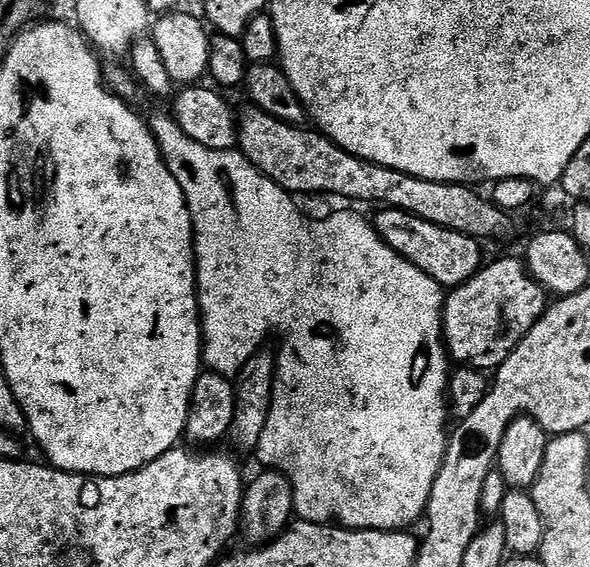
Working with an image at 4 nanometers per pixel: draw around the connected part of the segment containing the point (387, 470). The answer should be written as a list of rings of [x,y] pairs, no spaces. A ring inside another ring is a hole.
[[[156,112],[151,117],[147,117],[146,123],[148,129],[156,137],[156,144],[160,147],[160,154],[164,157],[166,166],[170,170],[170,174],[174,174],[174,178],[178,178],[178,186],[182,186],[182,194],[188,203],[190,210],[190,218],[194,226],[194,238],[196,239],[196,293],[200,295],[200,330],[204,334],[204,342],[202,345],[202,360],[211,371],[217,372],[219,375],[224,375],[229,378],[235,377],[237,372],[242,370],[242,366],[246,366],[246,362],[250,362],[250,358],[258,351],[265,347],[264,339],[268,336],[268,331],[277,332],[281,336],[280,348],[276,352],[276,381],[274,382],[274,390],[272,391],[272,405],[270,406],[270,418],[266,422],[266,430],[262,430],[258,446],[254,450],[254,456],[264,463],[263,467],[268,470],[283,472],[294,490],[294,512],[301,520],[309,520],[315,524],[325,523],[329,519],[328,516],[333,512],[335,519],[346,528],[369,528],[370,530],[386,530],[394,532],[397,530],[408,530],[413,526],[412,523],[416,519],[423,517],[428,510],[428,499],[430,492],[434,490],[434,480],[438,478],[438,472],[444,461],[444,455],[448,449],[448,438],[450,435],[450,413],[448,411],[448,377],[450,375],[450,357],[448,349],[444,343],[444,301],[446,299],[445,289],[440,287],[439,282],[434,278],[430,278],[430,274],[426,274],[422,270],[418,270],[418,266],[414,266],[405,258],[396,253],[393,248],[386,246],[384,239],[376,233],[375,223],[371,219],[368,220],[364,216],[359,216],[356,212],[336,212],[333,216],[328,216],[325,220],[307,220],[300,213],[300,208],[295,204],[293,193],[288,192],[282,186],[275,184],[268,176],[264,176],[257,168],[244,157],[243,152],[227,148],[226,150],[210,150],[210,146],[202,146],[202,142],[194,142],[194,138],[190,138],[190,134],[186,134],[182,130],[182,126],[177,124],[171,115],[168,116],[164,112]]]

